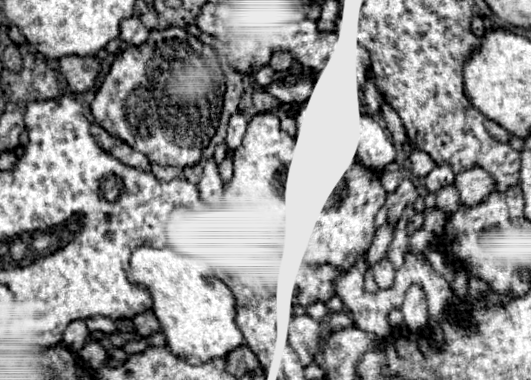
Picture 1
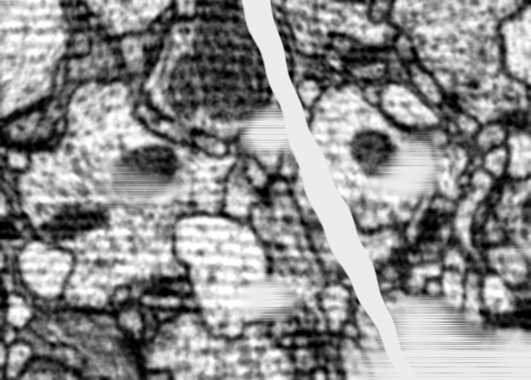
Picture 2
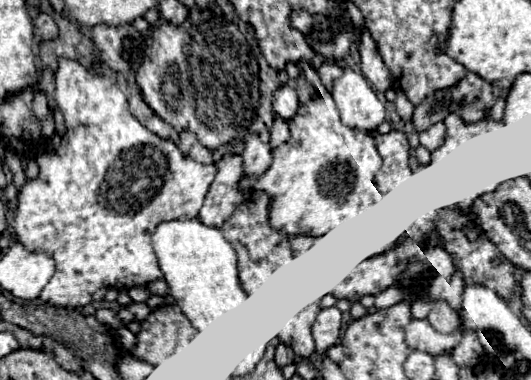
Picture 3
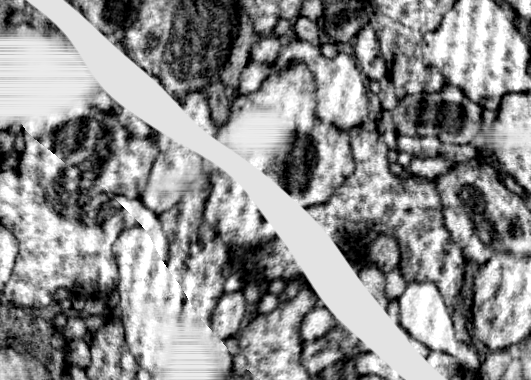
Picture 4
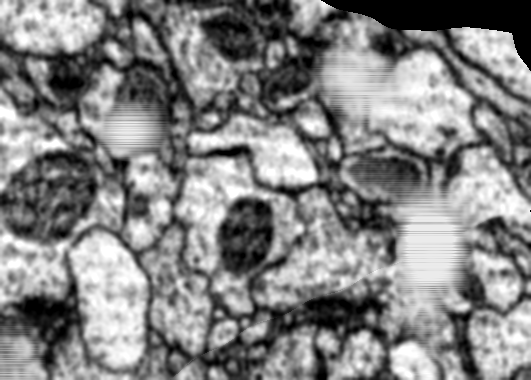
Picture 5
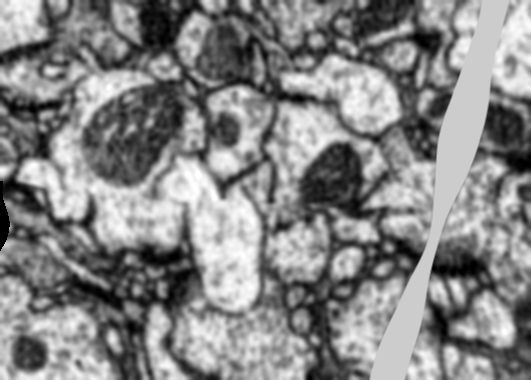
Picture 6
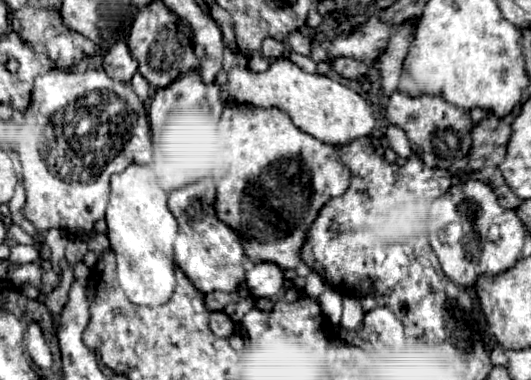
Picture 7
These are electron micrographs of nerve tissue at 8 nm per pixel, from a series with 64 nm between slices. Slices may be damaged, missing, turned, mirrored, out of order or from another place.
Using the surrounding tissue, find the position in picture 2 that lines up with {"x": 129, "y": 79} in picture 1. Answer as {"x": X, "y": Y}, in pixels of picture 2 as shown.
{"x": 178, "y": 49}

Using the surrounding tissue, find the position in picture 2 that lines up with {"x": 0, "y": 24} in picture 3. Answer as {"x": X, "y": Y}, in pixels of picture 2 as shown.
{"x": 39, "y": 45}

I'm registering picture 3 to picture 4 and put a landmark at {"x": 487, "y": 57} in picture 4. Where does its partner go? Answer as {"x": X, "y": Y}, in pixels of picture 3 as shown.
{"x": 502, "y": 41}

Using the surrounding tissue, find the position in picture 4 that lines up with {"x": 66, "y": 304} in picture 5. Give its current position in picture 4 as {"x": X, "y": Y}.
{"x": 110, "y": 292}

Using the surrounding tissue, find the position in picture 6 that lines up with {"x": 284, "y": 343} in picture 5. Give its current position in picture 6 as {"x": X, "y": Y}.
{"x": 374, "y": 286}

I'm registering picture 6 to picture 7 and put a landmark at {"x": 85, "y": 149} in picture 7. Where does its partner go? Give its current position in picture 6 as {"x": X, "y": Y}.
{"x": 130, "y": 139}

